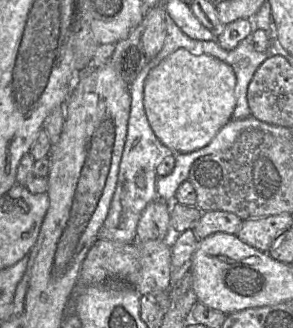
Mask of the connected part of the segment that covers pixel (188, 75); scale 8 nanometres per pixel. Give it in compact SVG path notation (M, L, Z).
M178 49L148 73L143 91L143 105L156 138L174 154L189 153L205 147L232 118L236 106L236 76L232 67L211 55L194 55Z

